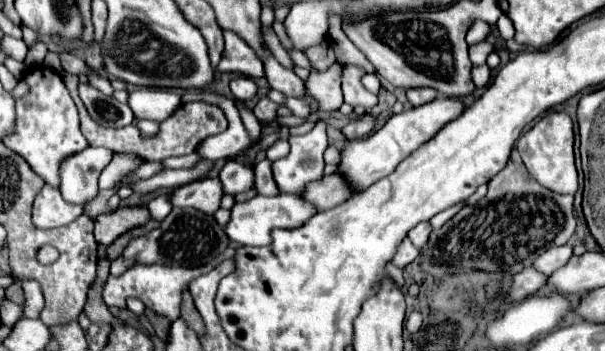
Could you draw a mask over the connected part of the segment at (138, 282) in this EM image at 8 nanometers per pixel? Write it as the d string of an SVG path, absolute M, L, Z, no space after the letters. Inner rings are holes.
M228 247L222 254L211 259L205 267L165 267L165 265L159 265L159 263L153 263L153 265L137 263L121 276L109 277L109 281L105 285L105 291L103 291L103 299L105 299L105 304L108 307L125 309L127 297L141 295L141 301L146 307L150 306L157 315L161 315L169 321L175 321L179 317L179 303L181 303L183 287L187 287L191 279L211 271L215 265L219 265L226 259L232 259L234 255L235 249Z

